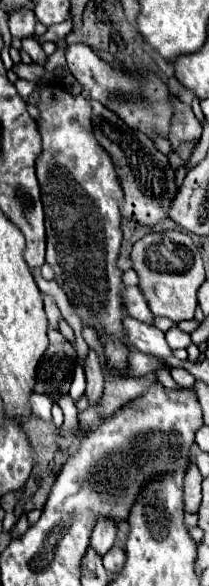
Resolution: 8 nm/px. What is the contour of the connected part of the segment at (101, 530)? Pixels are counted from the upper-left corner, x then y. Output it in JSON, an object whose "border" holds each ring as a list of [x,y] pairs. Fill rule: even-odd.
{"border":[[[109,517],[99,519],[93,529],[93,535],[91,535],[91,547],[95,547],[99,551],[99,555],[105,555],[113,547],[115,533],[117,533],[117,527]]]}

